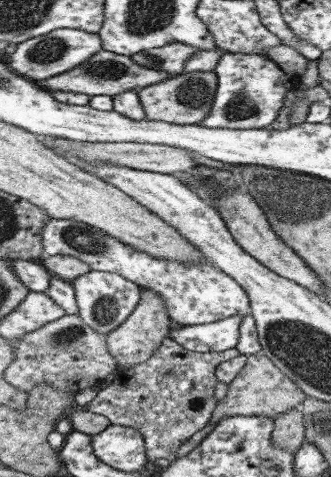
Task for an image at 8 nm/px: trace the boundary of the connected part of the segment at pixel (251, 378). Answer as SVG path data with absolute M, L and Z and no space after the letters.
M261 353L248 356L241 372L228 384L228 390L227 396L218 402L207 426L177 449L173 461L185 458L215 429L218 422L227 416L269 416L269 418L275 420L277 416L289 413L289 411L299 407L307 397L295 382L285 376L273 364L272 360Z

